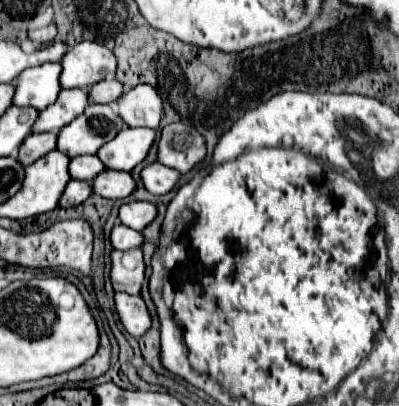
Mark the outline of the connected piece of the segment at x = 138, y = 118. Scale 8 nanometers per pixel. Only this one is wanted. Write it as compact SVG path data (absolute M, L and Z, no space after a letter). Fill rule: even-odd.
M138 85L122 93L116 101L116 113L128 127L156 129L162 119L162 99L150 85Z

